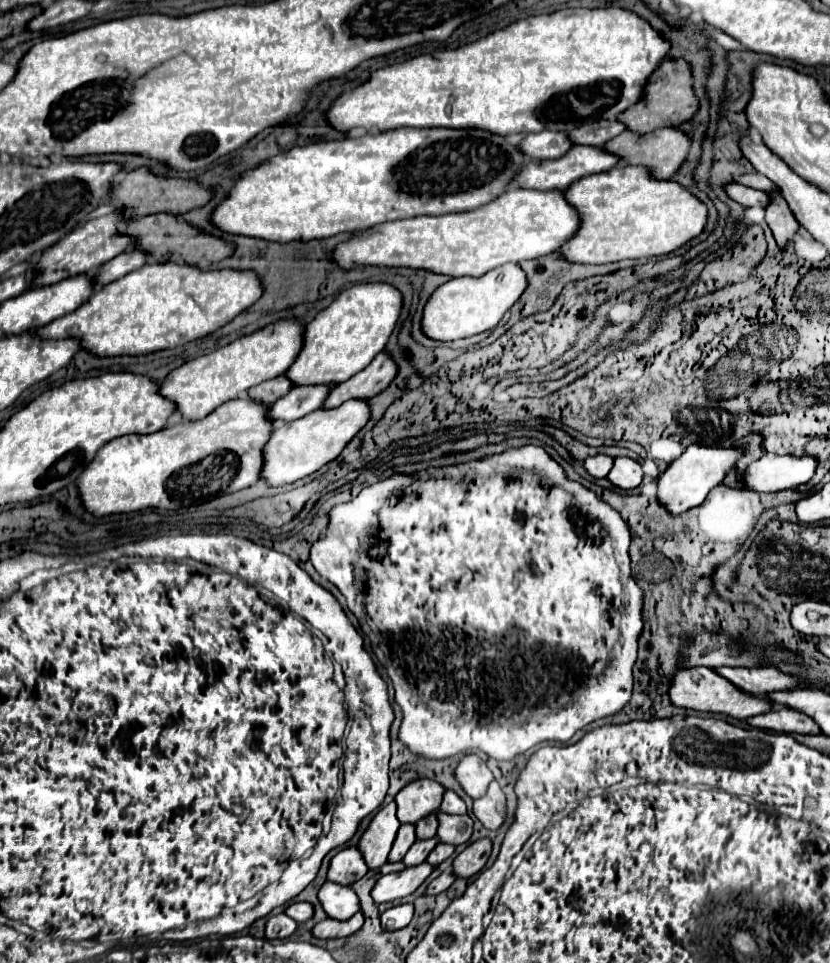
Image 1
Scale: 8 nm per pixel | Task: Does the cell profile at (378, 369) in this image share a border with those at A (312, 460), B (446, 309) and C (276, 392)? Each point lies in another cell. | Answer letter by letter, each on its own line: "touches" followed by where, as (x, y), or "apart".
A: touches (344, 402)
B: apart
C: apart

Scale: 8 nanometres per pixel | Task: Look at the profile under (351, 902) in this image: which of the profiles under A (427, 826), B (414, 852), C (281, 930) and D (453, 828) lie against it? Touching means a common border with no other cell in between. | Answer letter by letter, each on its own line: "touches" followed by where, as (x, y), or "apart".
A: apart
B: apart
C: apart
D: apart

